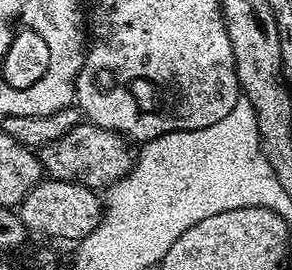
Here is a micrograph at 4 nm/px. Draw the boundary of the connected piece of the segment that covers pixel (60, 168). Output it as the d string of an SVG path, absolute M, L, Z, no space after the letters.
M84 120L70 132L66 132L66 136L39 147L38 157L43 173L48 178L57 178L60 182L82 184L100 192L132 171L134 150L131 148L133 149L129 139L123 134L103 130Z

